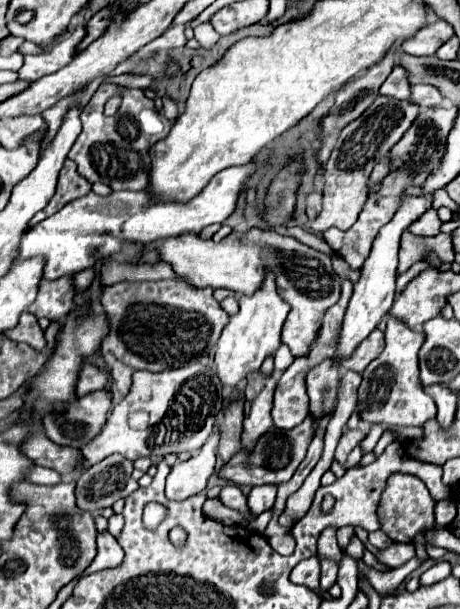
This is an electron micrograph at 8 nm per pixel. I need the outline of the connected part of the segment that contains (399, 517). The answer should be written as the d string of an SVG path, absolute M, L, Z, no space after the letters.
M394 474L388 480L388 486L384 490L384 500L380 504L380 520L382 530L394 540L394 542L412 542L414 536L420 530L434 528L434 500L428 496L424 482L410 474Z

